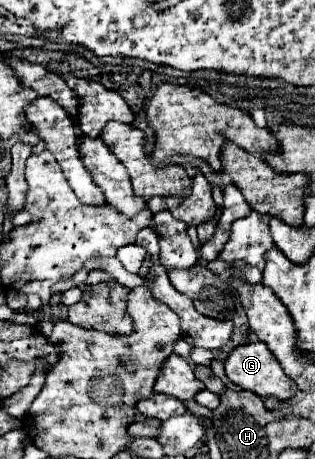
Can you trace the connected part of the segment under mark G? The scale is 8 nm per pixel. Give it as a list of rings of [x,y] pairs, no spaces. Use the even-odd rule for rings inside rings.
[[[262,341],[236,347],[226,359],[226,375],[232,383],[240,385],[246,391],[254,391],[260,397],[276,397],[278,401],[286,401],[296,393],[294,381],[282,371],[278,359],[272,355],[272,351]]]

